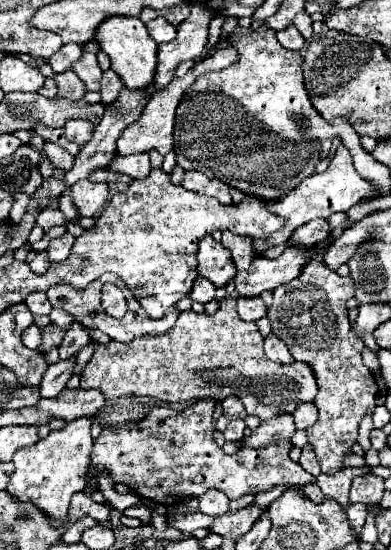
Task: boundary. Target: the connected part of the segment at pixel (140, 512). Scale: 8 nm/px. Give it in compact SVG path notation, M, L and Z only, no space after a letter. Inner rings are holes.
M139 502L139 504L135 504L135 506L125 508L125 510L123 510L123 514L125 514L125 516L135 516L135 518L139 518L145 526L149 526L149 508L147 508L143 502Z

